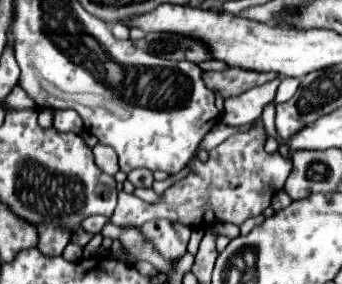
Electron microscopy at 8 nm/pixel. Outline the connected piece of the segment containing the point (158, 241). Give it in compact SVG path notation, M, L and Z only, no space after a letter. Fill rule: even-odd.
M152 219L142 227L142 233L170 261L186 253L190 231L192 229L188 225L180 225L178 221L164 221L164 219Z

